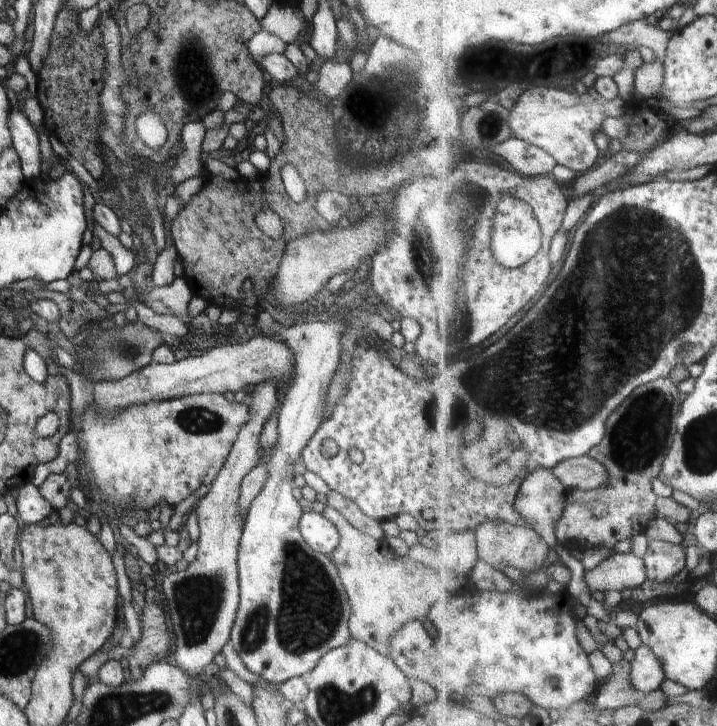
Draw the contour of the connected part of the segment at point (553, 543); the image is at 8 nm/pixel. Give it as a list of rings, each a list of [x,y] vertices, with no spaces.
[[[540,468],[540,470],[532,472],[522,483],[516,499],[516,512],[522,514],[526,520],[530,520],[532,528],[544,536],[544,540],[548,542],[552,550],[556,550],[556,546],[559,544],[557,526],[564,516],[569,492],[566,486],[560,482],[560,478],[556,476],[554,469]]]

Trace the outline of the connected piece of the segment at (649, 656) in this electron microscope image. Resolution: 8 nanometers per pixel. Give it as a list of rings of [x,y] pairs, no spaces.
[[[643,644],[635,651],[632,660],[632,684],[638,692],[650,694],[663,688],[663,684],[668,680],[664,664],[660,658],[656,658],[656,652],[650,650],[650,646]]]

